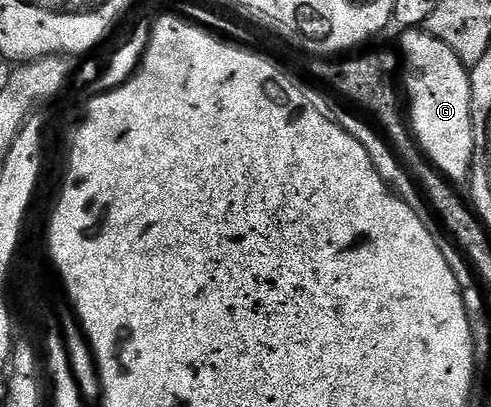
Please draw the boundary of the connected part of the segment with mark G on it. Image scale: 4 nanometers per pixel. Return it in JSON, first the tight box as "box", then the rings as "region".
{"box":[404,27,474,182],"region":[[[414,27],[406,37],[404,93],[408,98],[408,124],[418,148],[426,154],[430,164],[451,182],[465,182],[474,164],[470,69],[458,58],[456,51],[452,51],[447,41],[433,32],[422,32],[426,31]]]}

